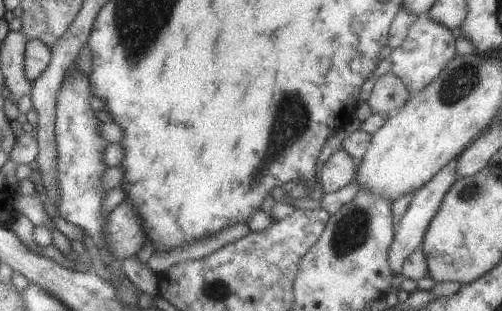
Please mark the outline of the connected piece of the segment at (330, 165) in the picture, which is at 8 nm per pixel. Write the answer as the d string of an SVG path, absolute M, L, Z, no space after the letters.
M335 150L325 160L319 171L319 184L324 193L331 193L344 187L355 178L356 163L348 153Z

